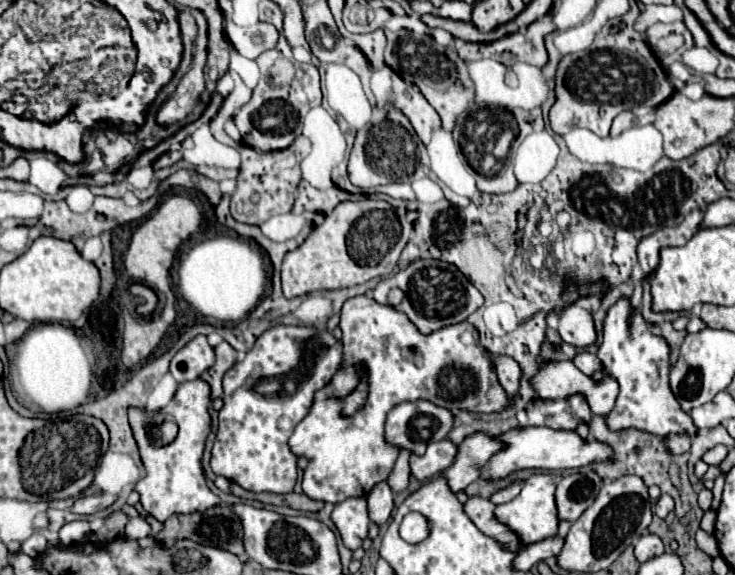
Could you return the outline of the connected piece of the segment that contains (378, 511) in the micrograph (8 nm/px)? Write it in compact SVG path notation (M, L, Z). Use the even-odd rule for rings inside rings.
M380 481L374 485L374 489L368 493L368 509L370 519L378 525L384 525L392 513L394 507L394 493L386 481Z

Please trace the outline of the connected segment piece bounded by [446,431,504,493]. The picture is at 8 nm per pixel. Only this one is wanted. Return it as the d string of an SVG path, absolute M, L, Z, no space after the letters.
M476 431L468 435L458 445L458 457L454 459L454 465L446 469L448 485L456 493L458 489L466 489L468 483L476 481L484 469L484 465L490 461L490 457L504 449L504 443L498 441L492 435L486 435L482 431Z

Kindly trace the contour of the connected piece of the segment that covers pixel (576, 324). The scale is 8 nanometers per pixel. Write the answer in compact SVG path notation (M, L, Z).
M566 305L562 309L558 317L558 333L564 343L576 347L586 347L596 341L592 315L578 305Z

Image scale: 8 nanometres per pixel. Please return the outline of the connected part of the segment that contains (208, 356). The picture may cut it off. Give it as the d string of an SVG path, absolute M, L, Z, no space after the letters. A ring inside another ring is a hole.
M198 335L176 353L176 357L170 363L170 373L178 383L184 383L200 377L212 365L214 365L214 349L208 345L206 335Z

